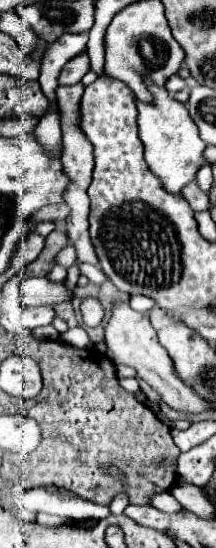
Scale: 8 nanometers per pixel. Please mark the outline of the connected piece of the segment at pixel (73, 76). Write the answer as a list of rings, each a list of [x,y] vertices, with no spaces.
[[[81,53],[81,57],[73,57],[73,61],[65,63],[59,75],[59,85],[75,85],[87,71],[89,71],[89,55]]]

